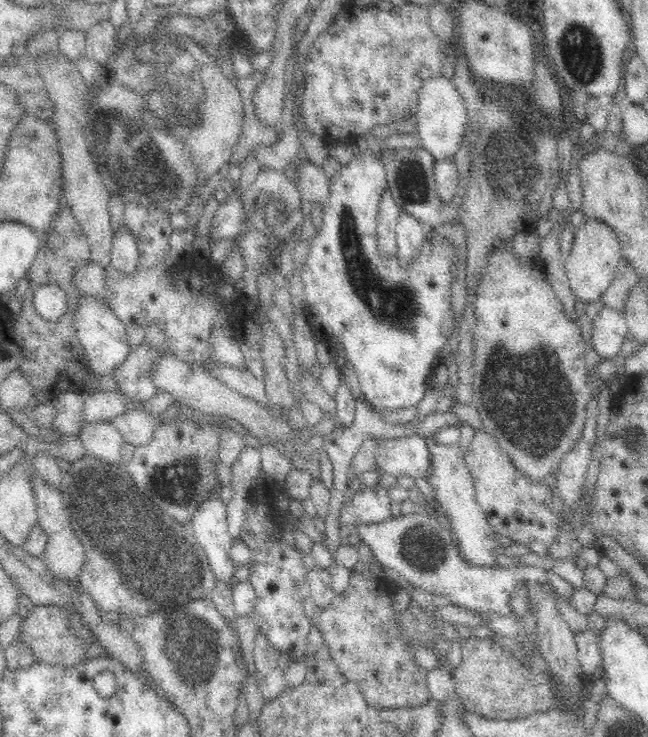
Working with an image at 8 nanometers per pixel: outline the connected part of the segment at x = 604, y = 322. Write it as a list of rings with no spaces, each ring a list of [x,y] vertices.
[[[603,305],[600,314],[593,320],[592,346],[596,355],[606,359],[620,356],[625,340],[630,337],[621,310]]]

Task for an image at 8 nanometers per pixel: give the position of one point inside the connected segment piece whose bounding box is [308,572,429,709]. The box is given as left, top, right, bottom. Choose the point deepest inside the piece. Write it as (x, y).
(359, 629)

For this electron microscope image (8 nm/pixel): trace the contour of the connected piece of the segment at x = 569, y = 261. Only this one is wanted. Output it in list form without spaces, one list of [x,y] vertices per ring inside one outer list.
[[[586,217],[584,226],[576,228],[573,232],[572,247],[564,264],[577,300],[584,303],[600,301],[614,280],[621,260],[619,240],[612,227],[602,221]]]

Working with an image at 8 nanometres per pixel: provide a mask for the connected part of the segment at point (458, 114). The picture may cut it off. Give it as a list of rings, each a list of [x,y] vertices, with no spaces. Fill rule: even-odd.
[[[447,77],[430,79],[422,85],[417,103],[417,138],[420,144],[432,153],[435,161],[454,162],[458,148],[468,134],[469,124],[467,110],[456,85]]]

